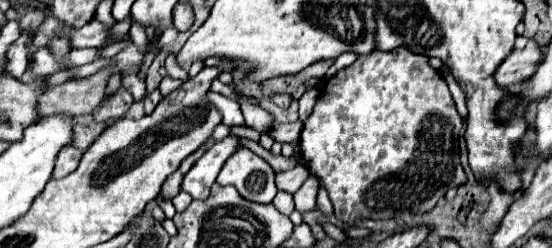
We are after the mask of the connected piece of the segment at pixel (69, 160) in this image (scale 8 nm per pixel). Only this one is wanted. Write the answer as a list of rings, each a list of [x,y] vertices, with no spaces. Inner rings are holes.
[[[66,145],[60,153],[58,153],[58,159],[56,159],[56,167],[54,167],[54,173],[52,177],[60,179],[68,173],[72,173],[76,167],[78,167],[78,161],[82,157],[82,151],[74,145]]]

